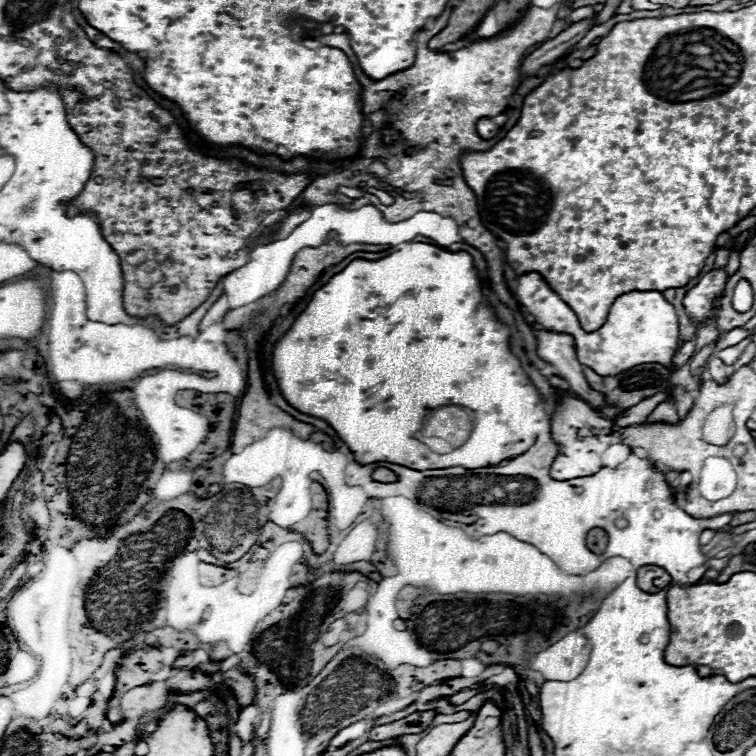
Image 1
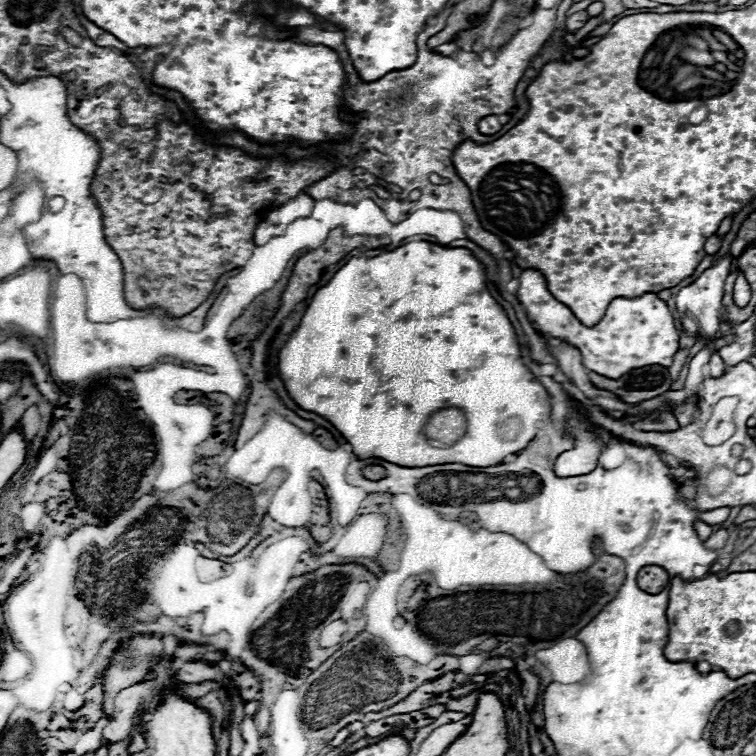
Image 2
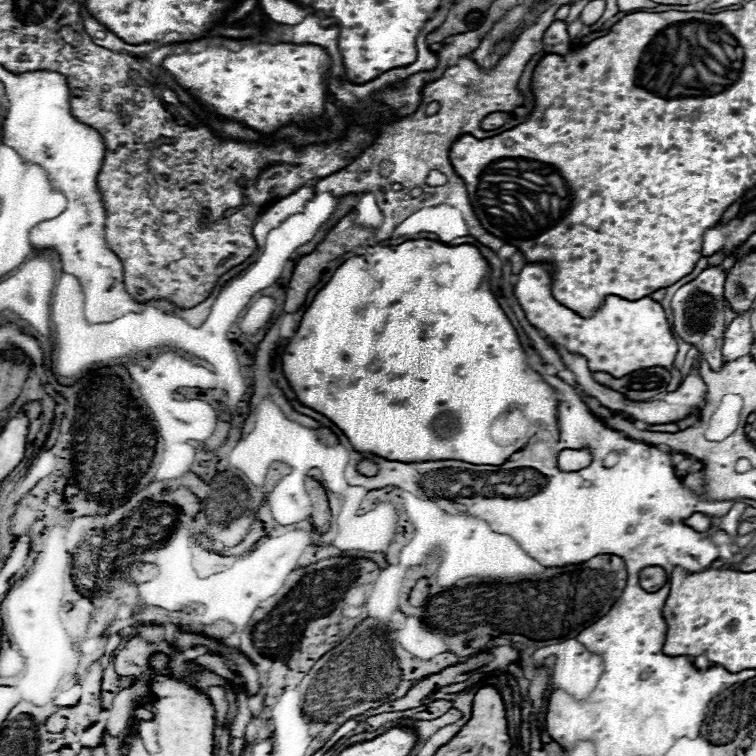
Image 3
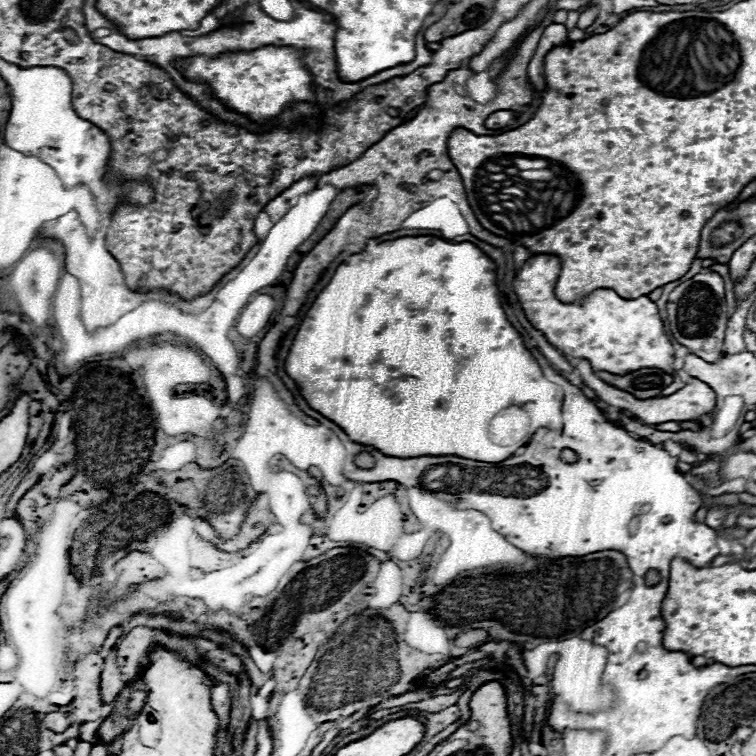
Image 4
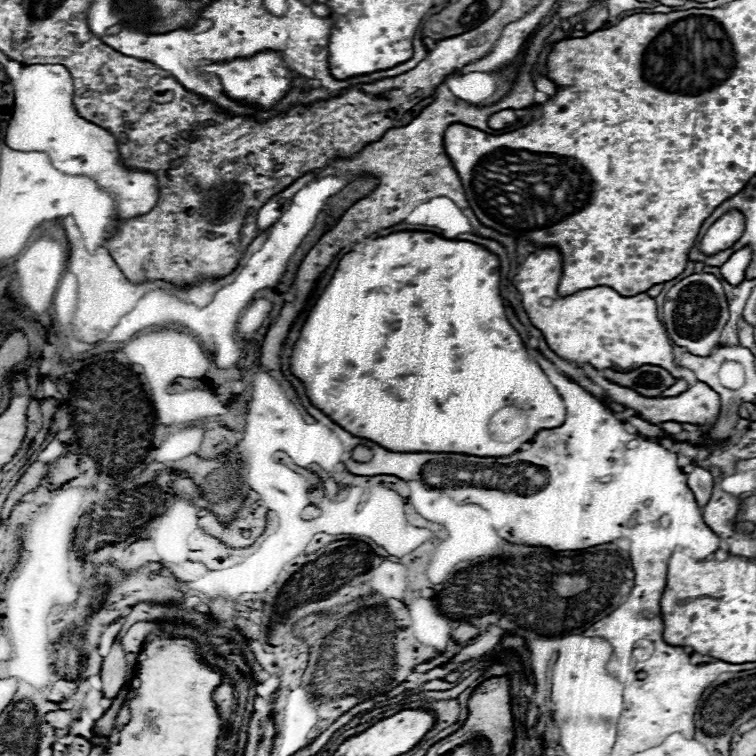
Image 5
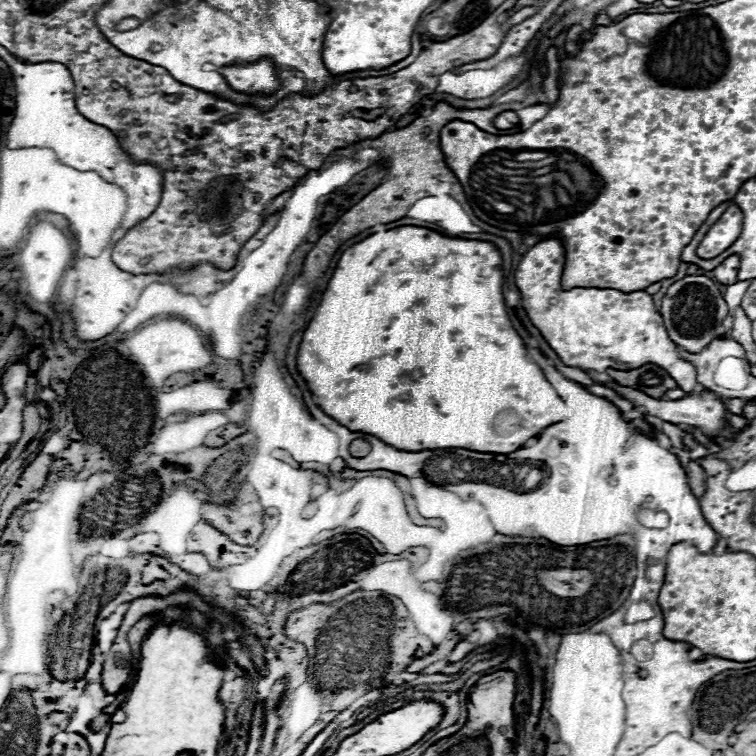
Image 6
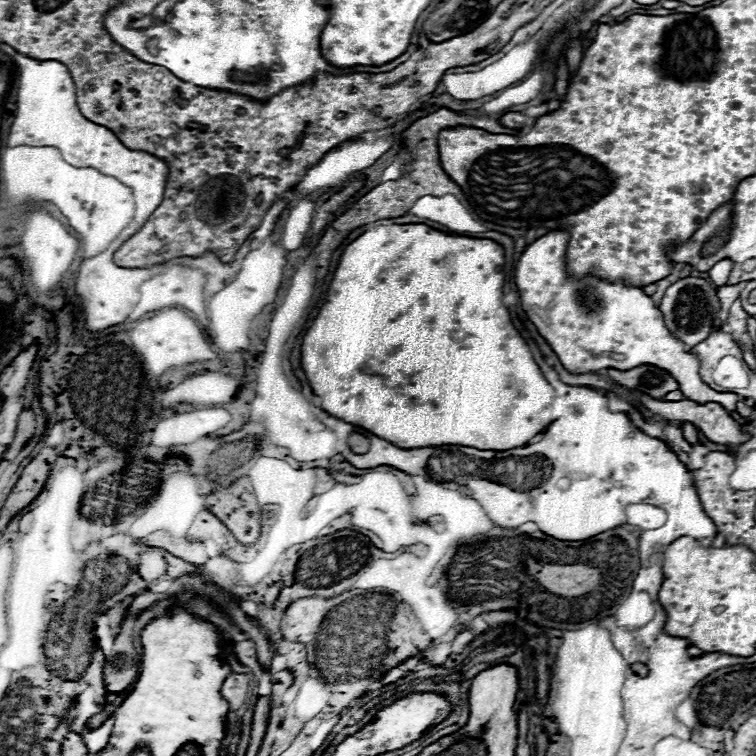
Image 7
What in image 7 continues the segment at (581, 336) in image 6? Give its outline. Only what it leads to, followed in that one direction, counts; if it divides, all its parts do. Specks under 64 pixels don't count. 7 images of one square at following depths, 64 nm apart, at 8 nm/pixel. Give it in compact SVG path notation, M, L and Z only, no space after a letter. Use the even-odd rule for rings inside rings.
M552 230L532 242L516 264L516 286L522 298L522 308L538 328L540 336L558 354L566 370L582 374L604 368L632 370L632 366L654 364L676 378L686 398L692 398L694 402L720 402L726 410L736 410L736 404L744 398L738 394L708 390L708 386L700 382L698 358L688 352L680 340L672 338L670 330L664 326L662 312L642 288L610 284L592 276L584 280L568 278L564 260L566 244L568 232Z

